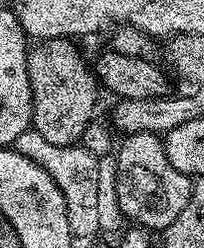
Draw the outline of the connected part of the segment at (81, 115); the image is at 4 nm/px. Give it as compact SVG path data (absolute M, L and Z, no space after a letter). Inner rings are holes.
M58 37L48 41L40 40L39 45L27 55L29 83L33 91L33 115L31 124L41 139L54 145L73 145L91 125L96 116L95 104L99 101L101 86L92 66L79 54L74 40Z

